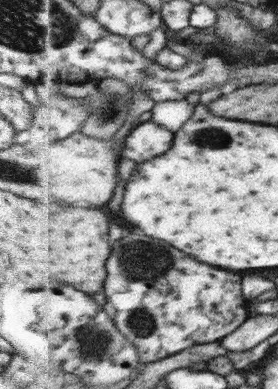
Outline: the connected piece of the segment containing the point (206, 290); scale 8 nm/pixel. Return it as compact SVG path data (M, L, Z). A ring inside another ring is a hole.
M131 234L115 242L107 270L109 276L103 290L106 303L102 307L138 348L144 364L163 360L197 344L221 341L249 319L239 274L197 262L163 240Z

